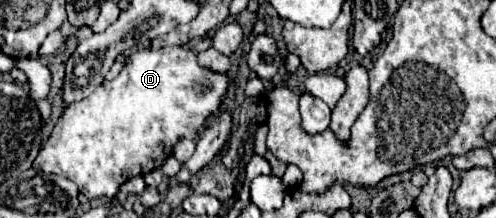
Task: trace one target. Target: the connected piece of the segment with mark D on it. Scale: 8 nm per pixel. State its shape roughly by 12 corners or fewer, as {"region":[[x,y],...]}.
{"region":[[135,48],[33,168],[113,198],[219,110],[229,76]]}

